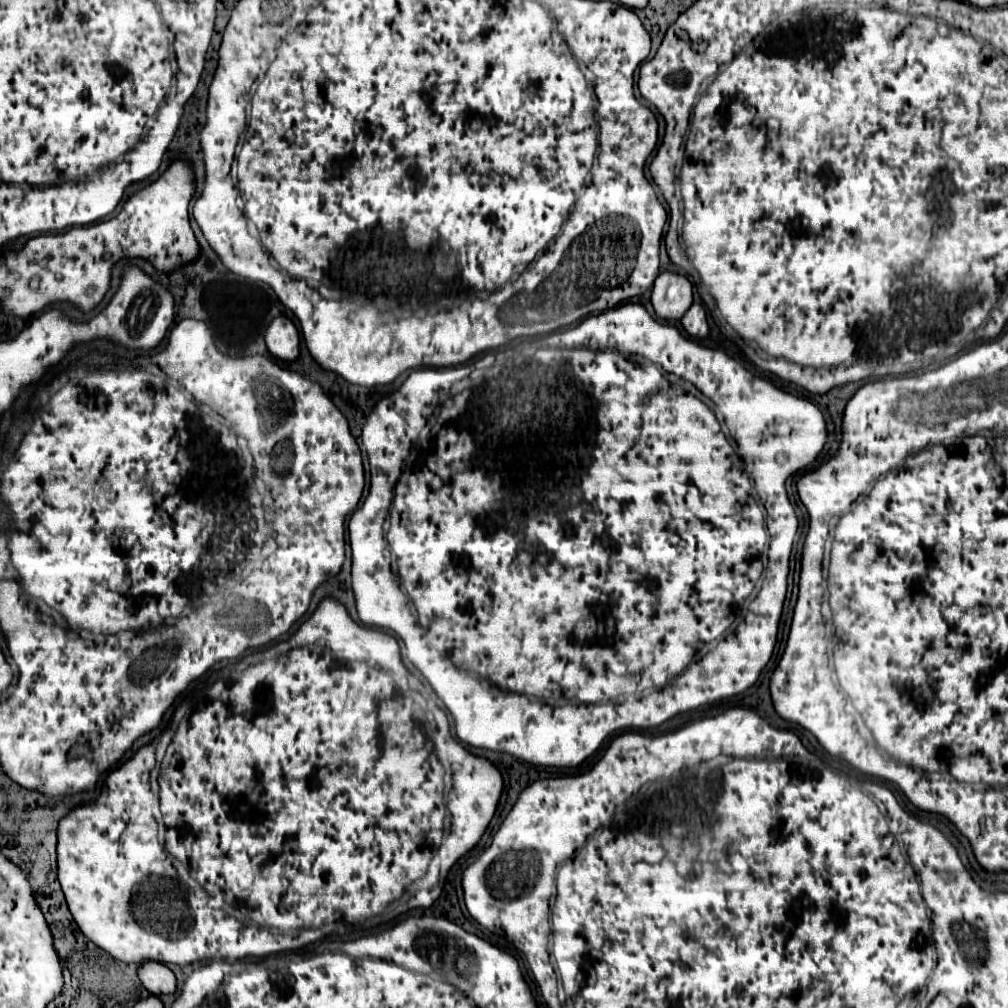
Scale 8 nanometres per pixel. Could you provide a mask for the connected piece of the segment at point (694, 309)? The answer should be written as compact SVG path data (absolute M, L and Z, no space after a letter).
M692 304L680 322L690 336L694 336L694 338L708 336L708 320L706 320L706 312L700 304Z

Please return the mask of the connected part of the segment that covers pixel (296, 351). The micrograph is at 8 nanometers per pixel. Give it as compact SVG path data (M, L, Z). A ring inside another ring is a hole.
M280 316L268 326L266 346L274 358L282 362L294 362L300 356L300 336L292 320Z

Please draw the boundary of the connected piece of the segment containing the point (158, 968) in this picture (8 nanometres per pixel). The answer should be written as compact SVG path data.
M144 962L142 968L138 970L138 976L140 976L144 988L154 996L176 992L176 976L166 964Z

